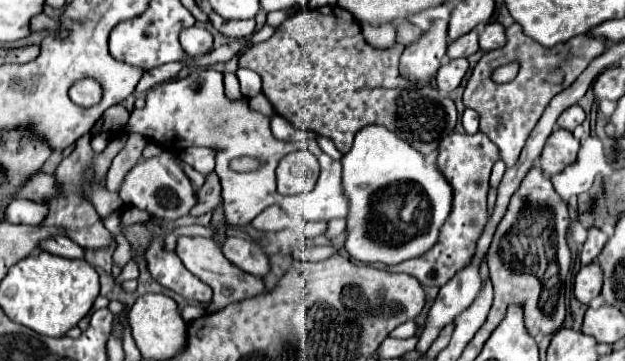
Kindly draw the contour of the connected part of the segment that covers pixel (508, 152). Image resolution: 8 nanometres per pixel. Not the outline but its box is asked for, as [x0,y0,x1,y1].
[464,23,606,167]

